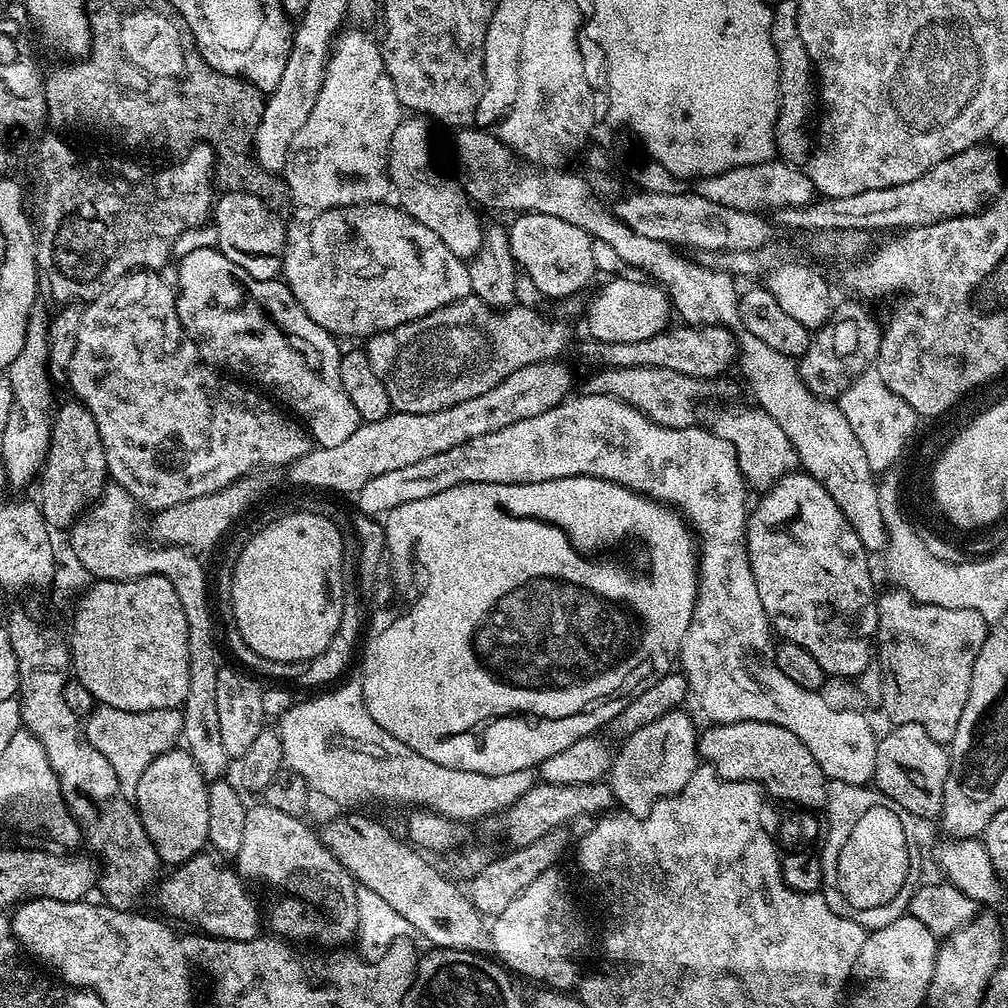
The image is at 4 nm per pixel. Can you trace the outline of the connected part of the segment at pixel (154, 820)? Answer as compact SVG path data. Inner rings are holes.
M183 747L171 748L166 754L154 758L146 770L142 770L142 778L138 778L134 803L142 822L146 826L146 834L150 834L150 842L156 847L161 861L168 866L186 864L190 857L201 855L208 844L208 786L202 770L194 762L194 758Z

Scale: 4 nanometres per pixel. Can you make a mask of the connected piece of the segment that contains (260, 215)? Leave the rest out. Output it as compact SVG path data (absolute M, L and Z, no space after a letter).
M235 190L226 191L224 197L214 204L214 224L216 220L215 247L219 248L234 266L242 266L246 274L259 280L274 280L281 275L284 267L284 250L288 242L285 221L279 220L277 213L250 193Z

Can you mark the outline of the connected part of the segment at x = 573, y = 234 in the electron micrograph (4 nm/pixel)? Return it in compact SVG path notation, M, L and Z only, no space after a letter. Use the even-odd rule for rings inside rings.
M525 212L513 220L516 221L508 228L512 257L523 275L528 276L530 282L537 286L541 297L572 296L582 291L591 282L592 276L597 275L593 239L578 230L578 226L570 226L570 222L562 222L562 218L541 212Z

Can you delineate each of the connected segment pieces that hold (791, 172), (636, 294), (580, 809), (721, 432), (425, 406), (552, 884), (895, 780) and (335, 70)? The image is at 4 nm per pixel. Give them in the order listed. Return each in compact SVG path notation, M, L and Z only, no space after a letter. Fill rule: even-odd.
M771 158L754 165L738 165L717 176L701 176L695 181L694 191L709 202L718 202L718 206L759 214L771 214L780 207L805 207L817 195L807 171L780 158Z
M612 278L600 288L600 293L588 308L588 332L593 340L602 342L642 342L665 331L673 319L674 309L668 293L655 282L644 278L625 280Z
M537 782L533 788L526 790L522 798L518 798L516 804L512 805L511 843L516 846L529 844L542 838L542 834L550 830L571 825L571 820L576 820L579 816L595 817L597 814L607 813L613 804L612 787L606 782L579 784L573 788ZM520 832L524 832L524 836L520 836Z
M759 406L752 408L720 408L712 416L710 431L715 436L730 442L736 449L740 473L745 481L759 490L767 490L781 480L788 472L797 471L798 461L794 446L790 446L790 438L782 431L782 426L770 418Z
M470 295L393 328L386 338L380 334L371 337L366 351L373 362L388 367L384 385L395 411L430 414L486 394L486 390L498 386L502 378L522 370L522 366L563 357L560 355L568 344L567 326L538 311L521 306L497 311Z
M554 867L534 878L534 882L530 882L530 886L526 886L526 890L522 890L522 894L518 894L518 898L514 898L514 902L510 902L510 906L506 906L506 910L491 921L490 948L493 953L496 951L500 955L499 963L517 977L529 976L532 980L541 980L544 983L541 985L552 990L572 990L577 987L581 975L576 965L576 955L584 948L584 928L572 909L572 900L564 889L564 876L560 871L559 867Z
M896 724L893 729L893 732L879 737L876 746L874 786L879 792L898 802L898 806L902 806L902 810L906 810L909 817L921 816L924 820L935 821L942 810L942 794L946 786L950 763L949 749L943 744L934 742L934 738L930 738L930 734L926 734L926 730L922 730L922 726L917 724Z
M364 32L344 34L331 49L321 92L310 116L306 118L306 126L294 134L288 162L282 173L291 199L296 204L300 203L304 210L346 209L358 204L379 204L389 199L390 149L394 130L398 130L402 122L398 94L384 69L379 43Z

